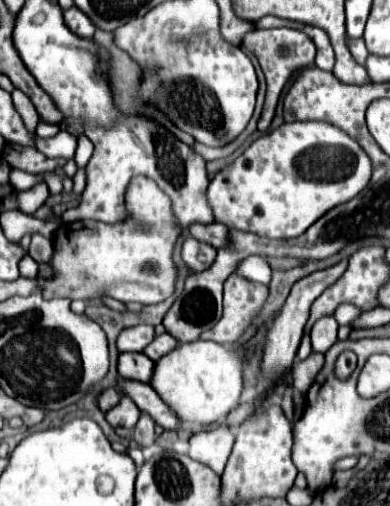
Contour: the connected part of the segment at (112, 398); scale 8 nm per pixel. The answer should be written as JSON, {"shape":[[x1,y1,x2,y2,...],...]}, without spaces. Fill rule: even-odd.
{"shape":[[105,388,105,390,99,394,97,404,99,404,101,412,107,412,111,406,119,404,119,398,121,398,121,394,119,394,115,388]]}

